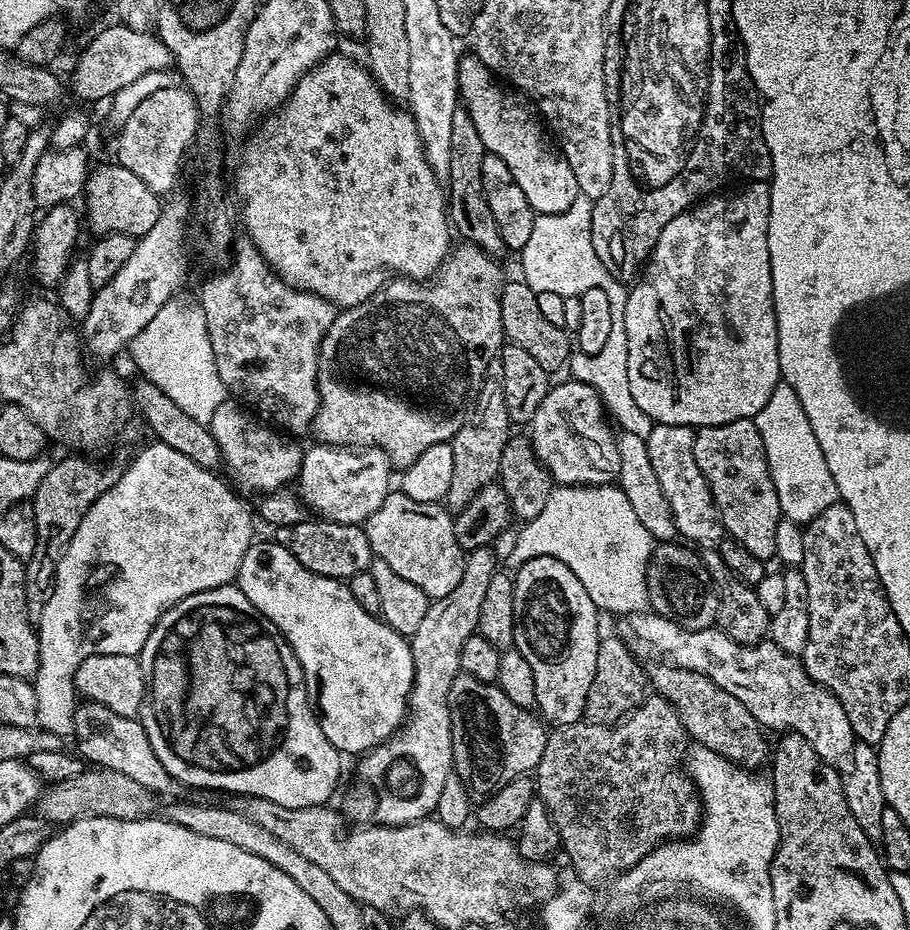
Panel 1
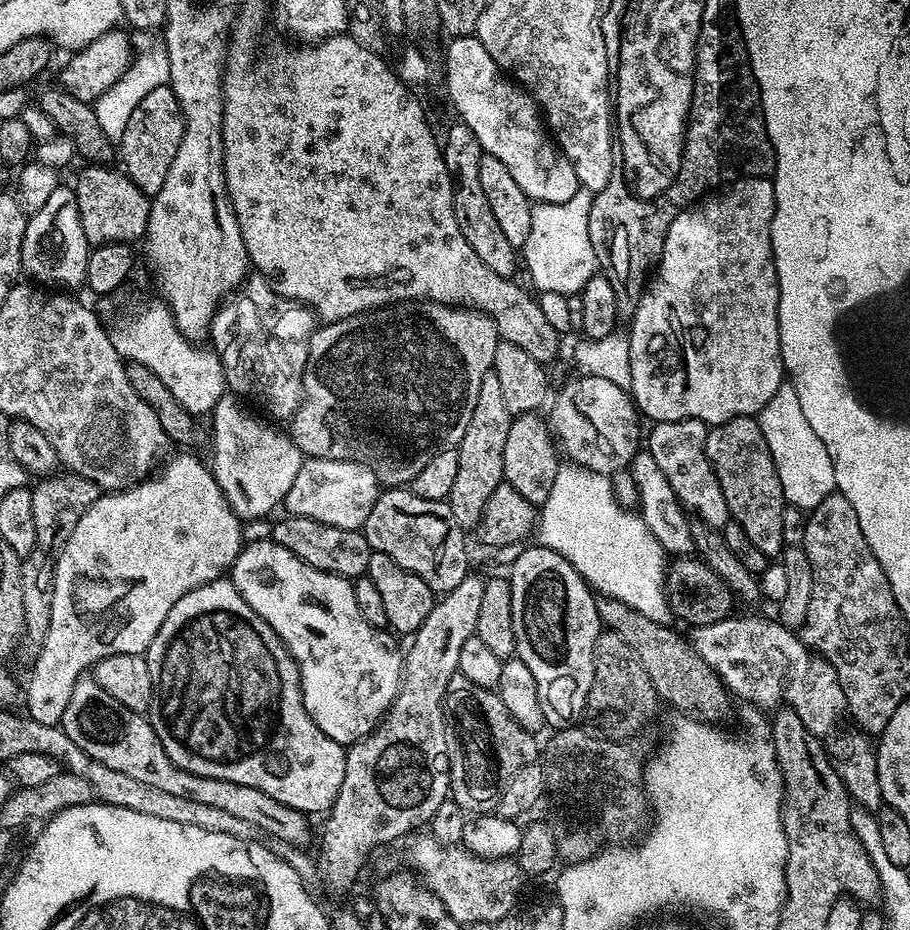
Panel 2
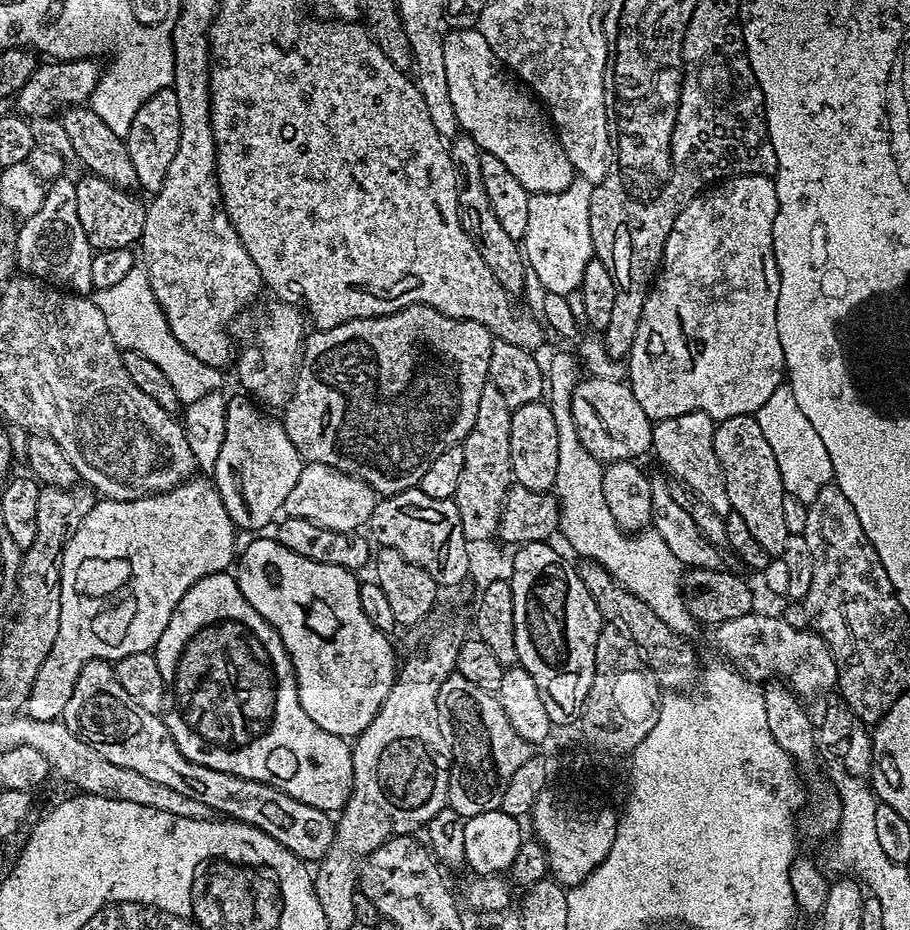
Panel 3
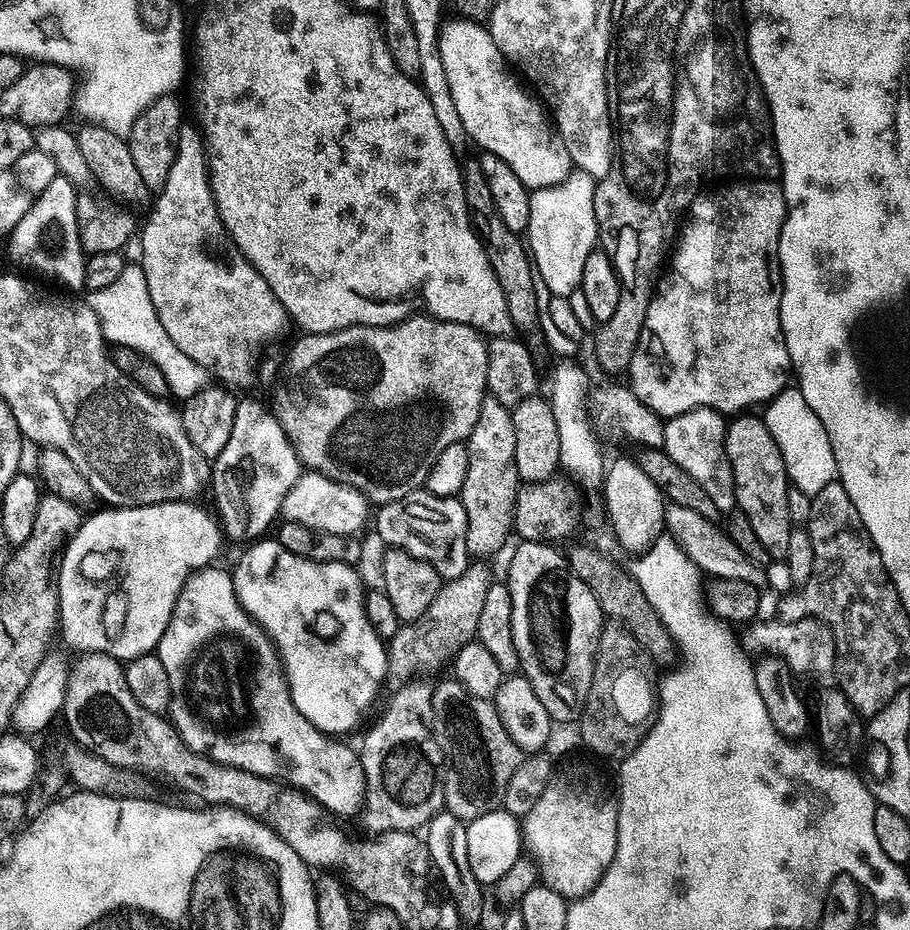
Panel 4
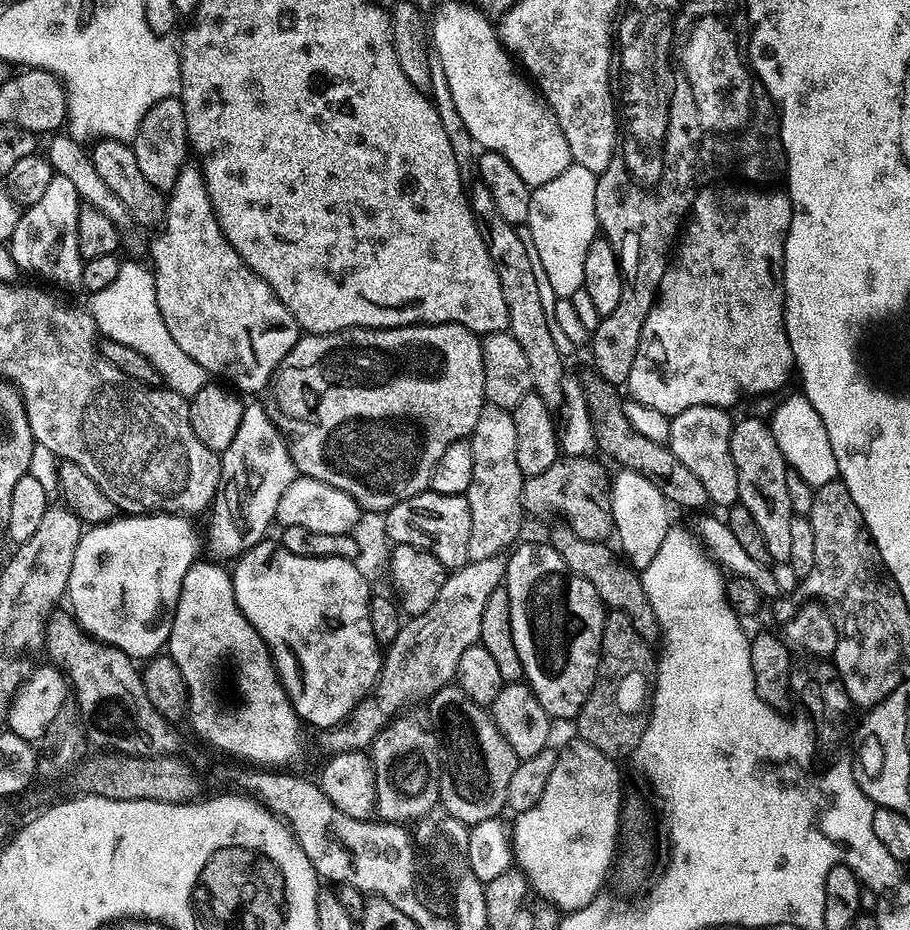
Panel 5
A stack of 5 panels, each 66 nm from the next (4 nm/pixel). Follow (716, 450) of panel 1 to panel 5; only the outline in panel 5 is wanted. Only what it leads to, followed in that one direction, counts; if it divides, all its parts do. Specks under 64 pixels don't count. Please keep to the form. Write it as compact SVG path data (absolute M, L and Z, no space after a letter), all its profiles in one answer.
M756 416L737 419L730 434L730 458L734 458L734 466L738 470L739 503L744 504L754 522L758 522L762 535L766 537L770 561L786 564L790 558L790 522L794 515L790 493L786 490L786 474L790 469L782 450L778 450L778 442L774 442L771 427Z

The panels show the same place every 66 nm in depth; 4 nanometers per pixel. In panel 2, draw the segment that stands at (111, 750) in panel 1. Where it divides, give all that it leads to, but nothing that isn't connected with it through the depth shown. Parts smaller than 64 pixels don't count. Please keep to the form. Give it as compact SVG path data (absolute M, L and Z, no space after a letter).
M82 678L76 683L59 727L63 728L70 742L82 746L82 750L102 762L102 766L110 766L138 782L146 782L146 786L154 786L157 790L166 790L169 794L179 794L181 798L191 798L193 802L203 802L205 806L226 810L246 822L254 822L261 833L269 832L272 840L304 846L312 836L308 829L309 817L270 798L270 794L262 794L262 790L254 786L242 786L238 782L195 776L176 766L166 754L151 719L147 715L130 711L110 698L110 694L106 694L106 690L102 690L94 678Z

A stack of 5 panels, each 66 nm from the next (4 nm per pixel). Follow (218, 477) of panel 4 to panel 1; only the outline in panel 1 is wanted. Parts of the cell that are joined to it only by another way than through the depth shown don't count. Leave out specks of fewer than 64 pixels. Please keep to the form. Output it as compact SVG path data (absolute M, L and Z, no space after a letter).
M225 398L222 406L214 410L210 427L213 438L218 442L223 467L225 469L228 467L229 474L236 479L237 489L245 488L248 492L267 494L291 485L299 477L305 449L299 448L292 441L295 439L261 422L247 407L241 406L235 399Z

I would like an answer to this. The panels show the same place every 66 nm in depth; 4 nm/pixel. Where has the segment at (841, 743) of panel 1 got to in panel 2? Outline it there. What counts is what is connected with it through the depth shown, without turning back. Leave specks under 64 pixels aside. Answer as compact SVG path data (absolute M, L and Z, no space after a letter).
M756 616L736 619L695 625L691 629L692 638L690 637L693 651L702 658L702 662L706 662L706 666L710 666L710 670L714 670L714 674L718 674L718 678L733 697L741 696L745 700L745 705L761 710L776 710L781 706L792 708L794 714L798 714L798 718L806 722L806 730L821 738L831 737L837 731L836 719L845 715L846 705L842 686L836 681L836 672L828 661L813 652L795 631L784 627L775 619L759 620Z

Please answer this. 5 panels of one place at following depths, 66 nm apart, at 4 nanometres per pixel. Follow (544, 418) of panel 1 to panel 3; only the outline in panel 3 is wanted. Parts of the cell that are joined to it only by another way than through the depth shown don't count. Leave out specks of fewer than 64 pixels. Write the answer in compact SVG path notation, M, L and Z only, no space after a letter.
M592 376L588 380L587 377L581 379L574 393L574 419L580 438L593 456L608 462L635 461L652 448L654 421L638 406L631 387L620 380L611 380L608 376Z

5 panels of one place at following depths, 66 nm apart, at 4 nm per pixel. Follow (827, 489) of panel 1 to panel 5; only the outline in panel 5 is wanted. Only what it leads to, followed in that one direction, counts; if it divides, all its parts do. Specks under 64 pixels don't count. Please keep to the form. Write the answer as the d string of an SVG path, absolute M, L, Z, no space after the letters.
M803 394L786 397L777 406L772 420L770 419L770 427L774 434L774 442L778 442L778 450L782 450L789 469L802 474L802 478L806 478L810 487L821 488L826 486L826 482L839 477L838 462L834 458L834 450L826 434L826 426L822 426L822 418L818 410L814 410L814 406Z

